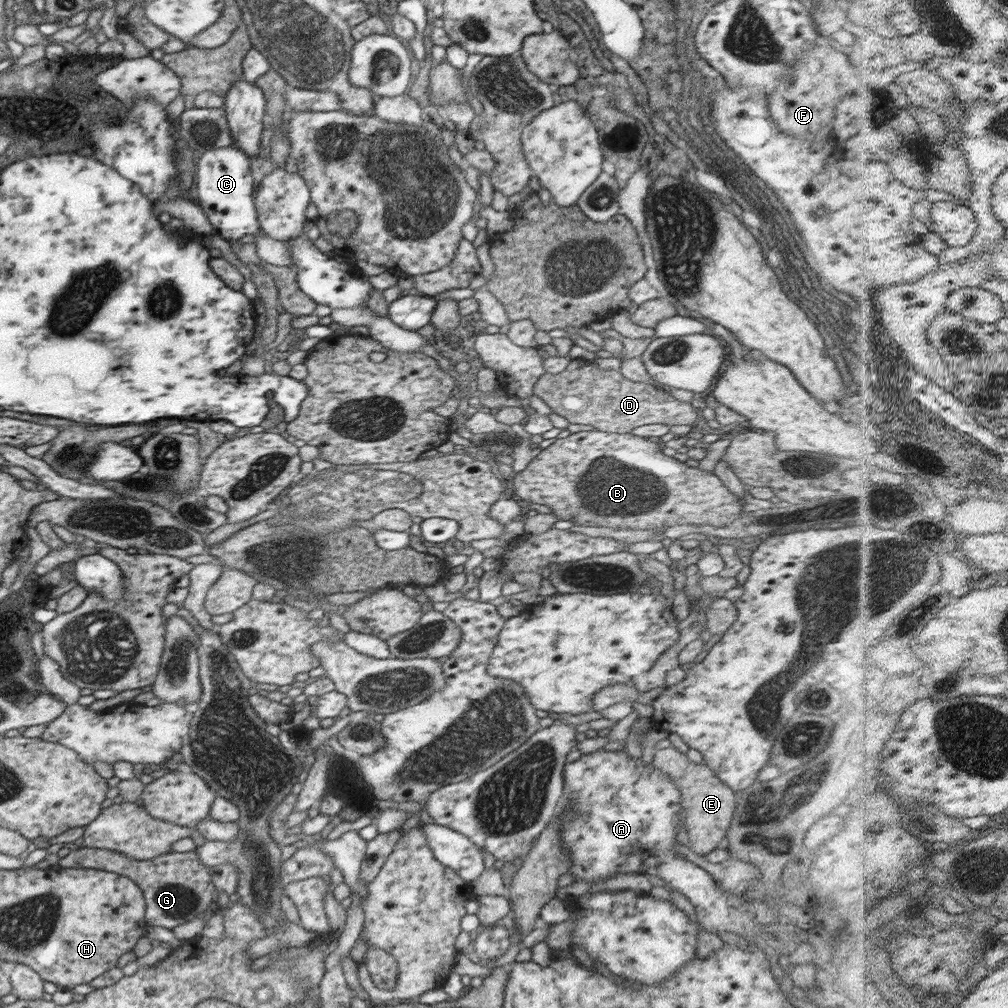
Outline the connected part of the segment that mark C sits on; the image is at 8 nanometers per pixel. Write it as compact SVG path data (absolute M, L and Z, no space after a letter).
M235 145L203 152L197 163L193 194L206 213L214 233L228 242L254 243L268 237L259 224L255 207L252 160Z

